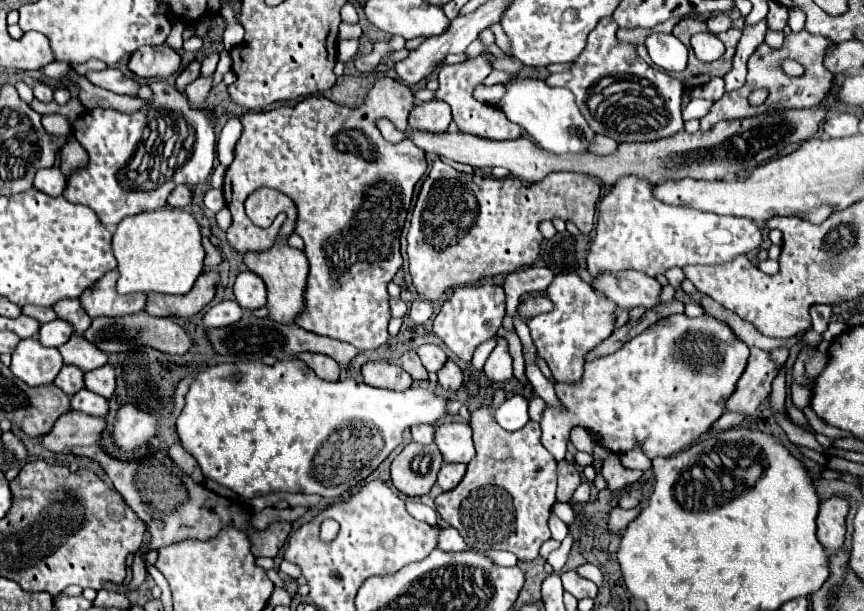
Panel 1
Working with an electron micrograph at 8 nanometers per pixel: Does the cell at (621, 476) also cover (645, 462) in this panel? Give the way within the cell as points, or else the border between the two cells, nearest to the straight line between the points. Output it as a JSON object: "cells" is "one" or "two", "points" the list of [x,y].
{"cells":"two","points":[[619,455],[619,459],[625,467],[631,469],[640,469],[643,472]]}

